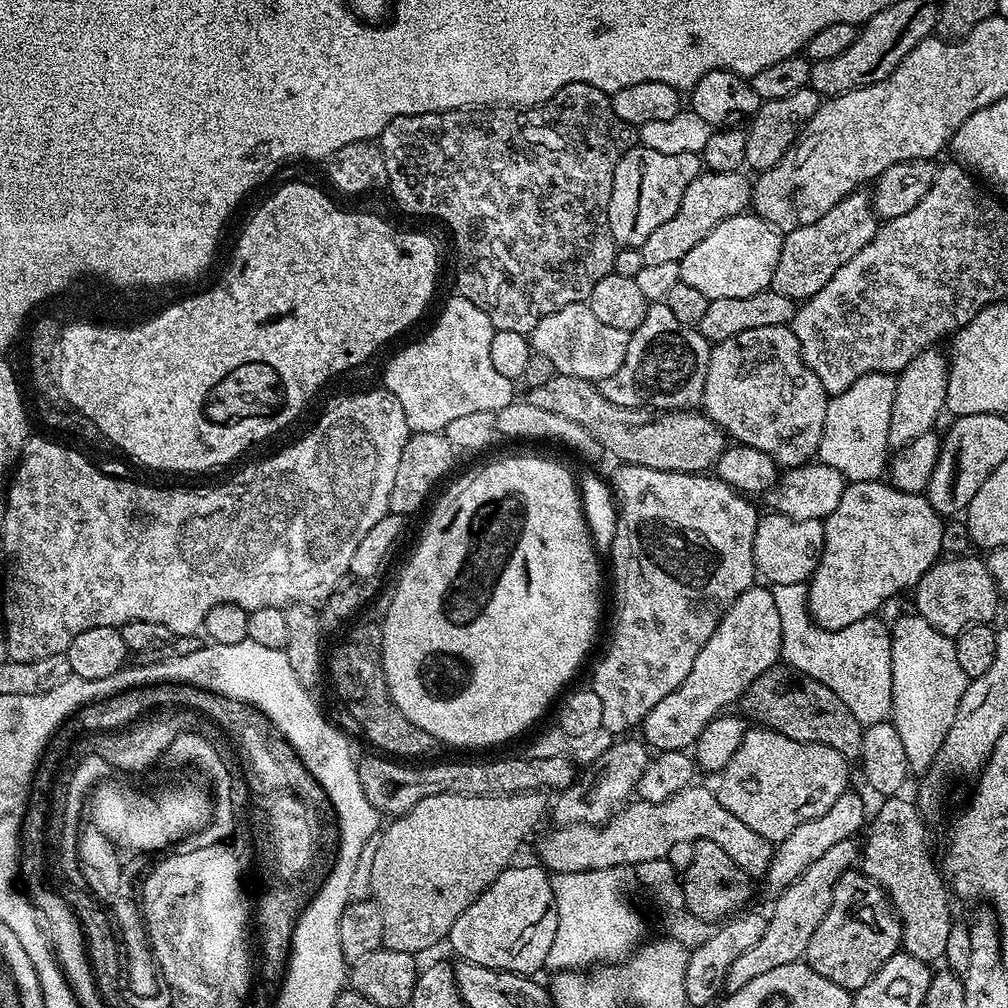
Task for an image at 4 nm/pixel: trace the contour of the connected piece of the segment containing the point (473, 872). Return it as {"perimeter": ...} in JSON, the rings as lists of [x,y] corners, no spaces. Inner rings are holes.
{"perimeter":[[[519,792],[518,794],[506,794],[505,796],[467,796],[466,794],[434,794],[433,797],[422,798],[418,806],[405,816],[397,816],[391,821],[392,824],[388,829],[385,827],[379,833],[376,840],[376,849],[374,850],[374,866],[370,866],[370,889],[371,899],[375,900],[378,910],[382,910],[382,938],[384,939],[383,947],[390,950],[402,950],[413,954],[421,954],[427,948],[432,948],[436,943],[447,941],[450,930],[458,918],[462,918],[462,910],[466,910],[476,899],[482,895],[485,888],[489,888],[502,874],[505,868],[513,863],[512,855],[519,850],[524,844],[524,839],[532,832],[532,827],[539,822],[550,808],[550,800],[544,792]]]}

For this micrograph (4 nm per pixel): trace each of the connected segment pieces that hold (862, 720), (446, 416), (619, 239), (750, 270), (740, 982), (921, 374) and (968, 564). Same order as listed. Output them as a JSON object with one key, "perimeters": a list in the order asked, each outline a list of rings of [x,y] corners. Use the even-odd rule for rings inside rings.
{"perimeters":[[[[773,584],[771,585],[771,589],[774,594],[774,606],[777,608],[778,618],[782,622],[782,646],[780,647],[780,655],[783,663],[789,669],[797,668],[800,671],[799,675],[801,677],[809,680],[817,680],[826,686],[830,686],[830,690],[834,690],[834,694],[838,694],[838,698],[842,698],[842,702],[846,702],[846,707],[850,709],[850,714],[854,714],[854,718],[858,718],[858,722],[862,726],[888,720],[892,714],[892,633],[889,625],[887,623],[884,625],[880,621],[881,617],[874,615],[862,618],[845,628],[829,630],[829,628],[823,628],[821,624],[816,623],[812,615],[809,614],[808,590],[804,584],[791,584],[790,586]]],[[[452,294],[444,304],[436,325],[421,340],[408,344],[388,364],[384,372],[383,387],[402,402],[402,414],[406,414],[406,422],[412,432],[443,432],[450,422],[464,417],[466,414],[478,414],[478,410],[498,413],[502,406],[511,404],[514,399],[514,382],[498,374],[494,370],[494,361],[490,358],[490,342],[494,329],[487,312],[465,296]]],[[[632,147],[616,163],[608,203],[610,234],[617,245],[620,248],[640,248],[654,229],[678,214],[686,186],[690,186],[701,171],[702,160],[697,154],[666,154],[657,148]]],[[[741,214],[722,221],[686,258],[679,262],[680,278],[686,286],[694,286],[708,300],[714,298],[746,298],[765,291],[774,278],[782,236],[755,214]]],[[[851,839],[830,846],[830,850],[822,854],[822,858],[814,858],[814,862],[806,866],[802,875],[775,897],[776,905],[768,916],[766,934],[762,934],[762,938],[758,938],[758,943],[750,946],[750,950],[746,950],[742,958],[734,960],[734,966],[730,966],[724,979],[725,993],[742,990],[746,982],[751,982],[778,966],[795,964],[805,959],[810,938],[814,938],[814,930],[818,930],[818,922],[822,922],[822,918],[826,918],[826,910],[830,910],[830,902],[834,898],[834,886],[838,878],[842,878],[842,874],[849,872],[857,863],[858,844],[856,843],[855,839]]],[[[933,346],[918,353],[897,375],[887,430],[887,445],[891,449],[901,448],[922,434],[933,431],[936,426],[934,424],[947,407],[949,359],[938,349]]],[[[952,554],[937,560],[932,568],[926,570],[926,574],[922,574],[914,589],[915,614],[951,638],[975,624],[991,625],[996,616],[996,607],[1002,600],[987,563],[981,557],[979,560],[970,555]]]]}

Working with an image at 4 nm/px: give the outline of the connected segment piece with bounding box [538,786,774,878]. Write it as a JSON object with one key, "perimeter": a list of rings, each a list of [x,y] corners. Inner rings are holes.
{"perimeter":[[[696,787],[683,788],[678,794],[666,798],[666,802],[657,804],[633,799],[615,811],[607,823],[599,826],[565,824],[553,827],[553,832],[540,844],[539,863],[552,874],[603,868],[624,870],[627,864],[639,866],[665,859],[677,842],[709,840],[718,842],[747,876],[763,877],[772,864],[773,841],[762,838],[762,834],[754,834],[746,822],[734,818],[734,814],[718,802],[711,787]]]}

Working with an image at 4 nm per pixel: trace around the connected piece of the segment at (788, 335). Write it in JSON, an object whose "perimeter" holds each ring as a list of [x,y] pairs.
{"perimeter":[[[783,324],[762,326],[758,330],[742,330],[742,334],[734,334],[734,338],[712,344],[711,349],[702,401],[704,415],[709,416],[724,431],[725,437],[735,443],[762,450],[762,454],[770,454],[772,461],[781,469],[797,468],[799,464],[809,463],[820,451],[830,394],[822,382],[818,382],[818,374],[806,366],[798,338],[791,327]]]}

